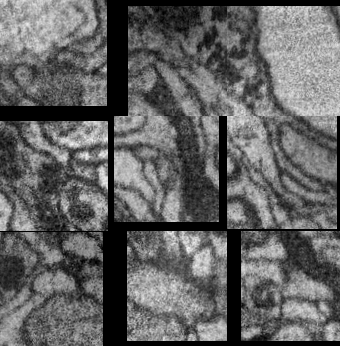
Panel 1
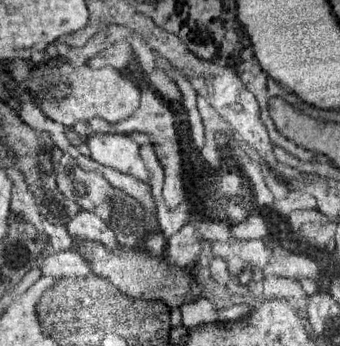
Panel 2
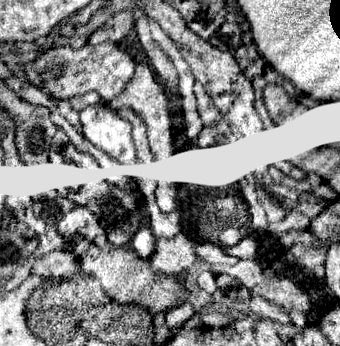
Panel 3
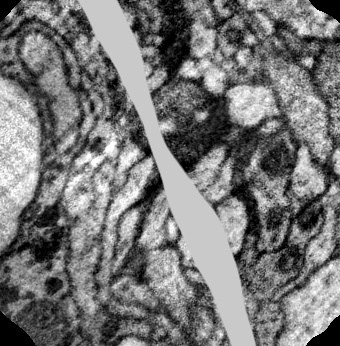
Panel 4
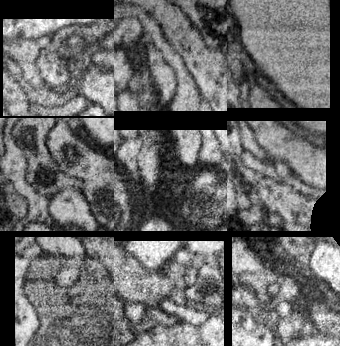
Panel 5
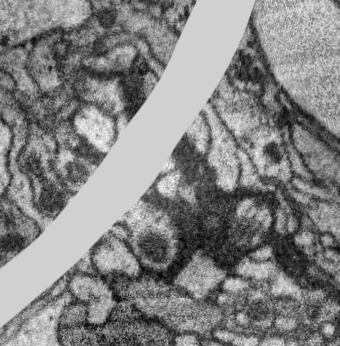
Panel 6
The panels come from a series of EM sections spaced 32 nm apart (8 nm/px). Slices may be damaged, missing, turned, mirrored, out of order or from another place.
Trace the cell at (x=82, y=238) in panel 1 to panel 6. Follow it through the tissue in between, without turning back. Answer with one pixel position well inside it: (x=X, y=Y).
(x=113, y=258)

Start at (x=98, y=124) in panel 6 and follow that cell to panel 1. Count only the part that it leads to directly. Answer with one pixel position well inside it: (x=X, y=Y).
(x=121, y=166)

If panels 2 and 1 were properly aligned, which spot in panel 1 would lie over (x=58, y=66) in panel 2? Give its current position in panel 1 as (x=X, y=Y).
(x=66, y=75)

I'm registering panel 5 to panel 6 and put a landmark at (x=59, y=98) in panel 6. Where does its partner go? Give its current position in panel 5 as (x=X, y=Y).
(x=66, y=93)

